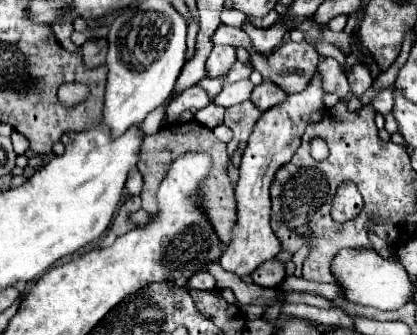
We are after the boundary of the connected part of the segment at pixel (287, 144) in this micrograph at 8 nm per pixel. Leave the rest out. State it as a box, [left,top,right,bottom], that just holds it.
[220,78,324,276]

